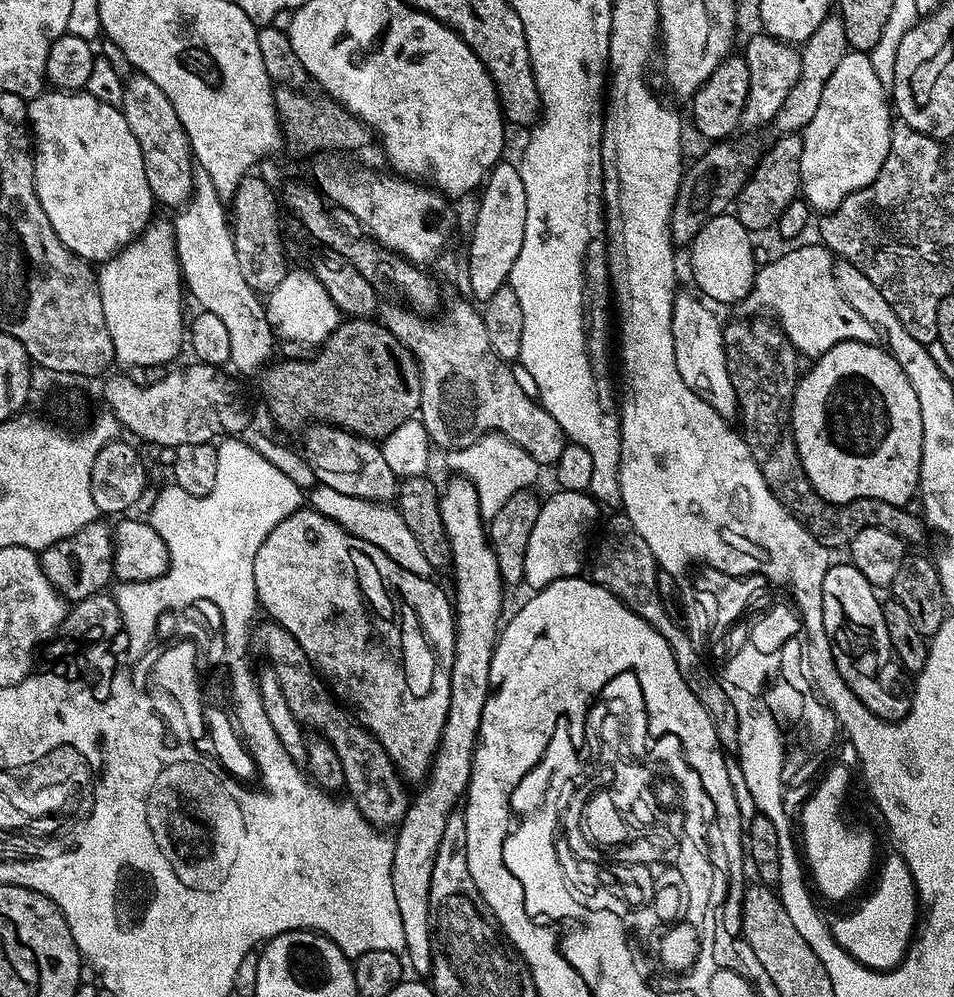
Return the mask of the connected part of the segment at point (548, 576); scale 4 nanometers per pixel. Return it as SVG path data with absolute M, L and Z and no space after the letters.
M556 490L549 500L545 499L538 510L538 522L530 533L530 543L526 545L526 570L524 584L532 590L550 586L571 576L580 576L586 568L586 557L590 552L588 539L592 527L602 511L601 505L588 492L565 492Z

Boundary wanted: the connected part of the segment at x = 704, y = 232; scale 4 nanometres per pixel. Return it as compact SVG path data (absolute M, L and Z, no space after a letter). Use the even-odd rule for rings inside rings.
M735 214L710 218L710 222L706 222L702 230L698 230L690 245L692 280L697 284L695 287L699 295L709 301L717 300L720 304L739 305L743 302L756 281L758 265L755 262L753 247L753 233L749 232L746 226L742 226L742 222L738 222Z

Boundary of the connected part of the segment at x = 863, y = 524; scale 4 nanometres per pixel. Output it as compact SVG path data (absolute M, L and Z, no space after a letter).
M748 318L724 324L724 349L730 382L734 382L738 424L766 486L829 550L851 545L862 530L877 528L890 530L905 545L920 544L924 540L926 525L919 515L907 512L907 507L882 502L878 498L858 498L848 504L832 504L823 500L810 486L806 470L798 458L798 446L792 433L792 399L796 393L796 360L798 353L788 341L788 334L779 323L771 324L768 318Z

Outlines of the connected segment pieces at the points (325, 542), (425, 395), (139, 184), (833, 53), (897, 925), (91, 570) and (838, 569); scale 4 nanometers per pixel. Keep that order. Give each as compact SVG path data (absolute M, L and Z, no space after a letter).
M301 506L294 514L282 518L270 534L266 534L266 542L258 546L258 554L254 554L254 586L259 607L269 612L271 619L281 624L284 629L302 646L313 668L325 681L330 682L335 695L354 713L355 719L372 733L392 759L396 771L405 781L423 781L428 774L434 754L438 750L438 742L442 738L442 728L446 726L446 710L450 710L450 670L454 666L454 646L456 645L456 618L454 604L448 596L435 584L435 579L418 574L410 574L410 570L402 570L398 562L394 562L378 546L370 546L362 538L347 532L338 522L318 514L311 506Z
M452 300L443 309L444 317L440 324L436 318L425 318L403 306L381 307L378 312L379 323L389 328L414 354L420 364L420 377L422 378L422 398L418 419L428 431L431 443L437 449L448 450L470 446L479 436L491 430L500 433L507 440L513 440L526 454L530 454L541 466L555 465L556 459L562 454L566 437L562 426L554 422L554 418L540 405L539 399L527 396L525 391L518 386L512 373L513 365L507 360L498 358L490 346L490 338L486 334L484 317L478 311L475 303L464 300Z
M45 90L27 101L30 136L34 141L34 186L54 234L74 253L89 262L111 260L130 241L144 233L153 219L154 197L146 182L142 146L130 130L123 111L99 101L85 90Z
M829 14L820 23L818 30L814 30L814 34L810 34L810 38L805 40L799 49L800 77L794 90L786 94L786 102L782 102L782 110L778 110L774 121L777 133L800 132L810 122L810 118L814 118L814 113L818 111L822 99L822 90L826 90L826 82L830 82L830 74L834 74L838 62L842 62L848 51L850 49L844 19L839 14Z
M892 854L880 868L880 881L877 882L876 889L849 916L836 921L833 919L828 928L828 935L834 938L834 942L842 946L842 950L846 950L846 954L850 954L850 958L854 958L857 964L865 964L874 974L894 974L894 971L902 966L914 933L921 926L921 919L916 916L917 907L916 883L910 874L910 866L906 866L906 858Z
M96 519L89 524L85 524L83 528L78 530L77 533L71 533L69 537L62 538L61 541L51 541L51 543L48 544L49 548L45 550L45 552L41 551L39 553L40 557L40 565L42 566L44 573L46 574L46 578L50 578L50 582L56 589L60 591L60 595L63 596L66 600L70 602L75 602L77 600L81 600L82 598L90 598L94 594L98 594L99 592L105 591L109 586L108 583L113 583L114 577L112 575L112 534L114 531L113 525L110 523L103 524L103 519Z
M850 562L833 563L826 570L826 578L822 582L822 622L826 626L826 634L832 643L832 664L834 670L858 694L862 706L883 720L900 720L912 709L912 688L909 673L900 665L900 659L894 654L894 646L890 646L890 634L886 634L886 618L884 606L877 589Z

